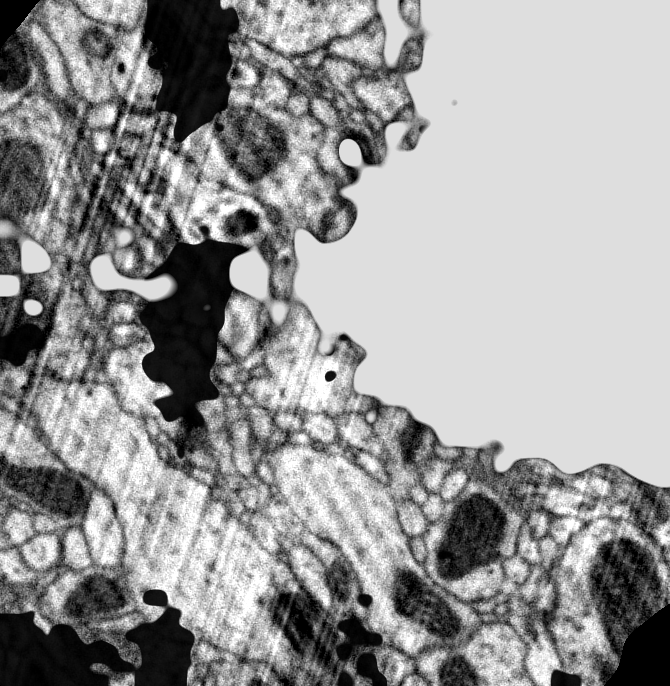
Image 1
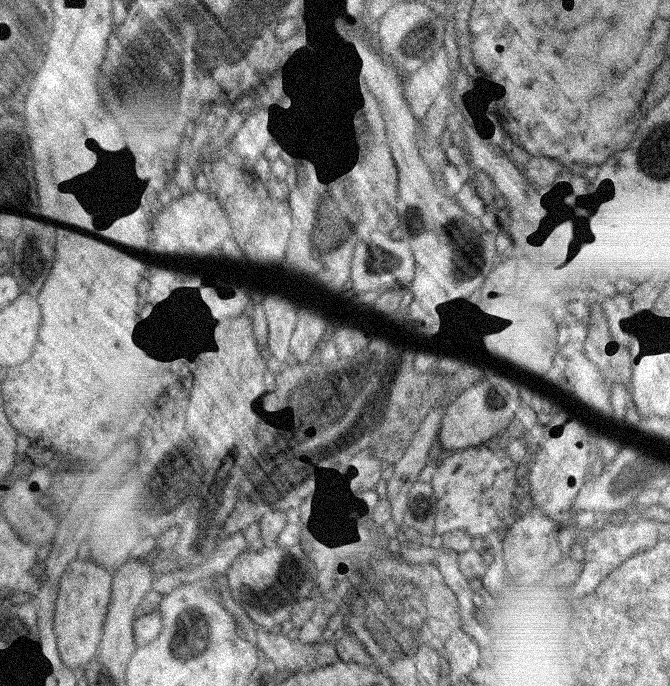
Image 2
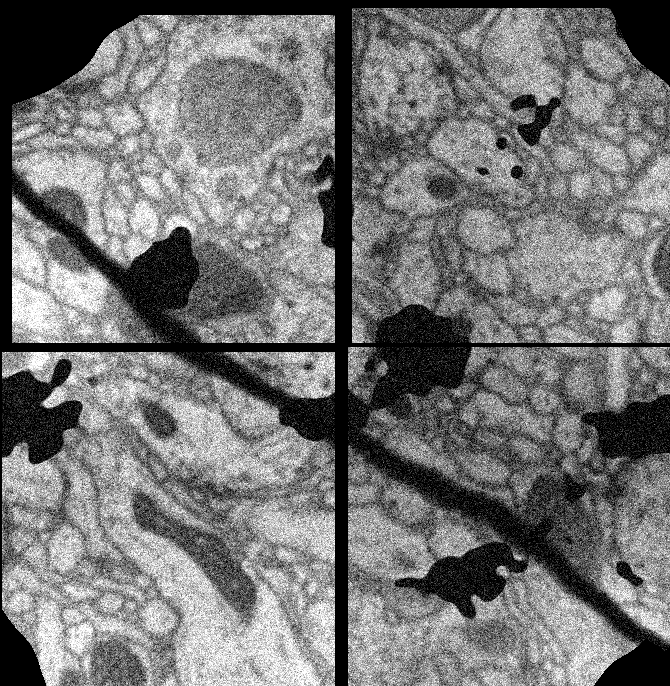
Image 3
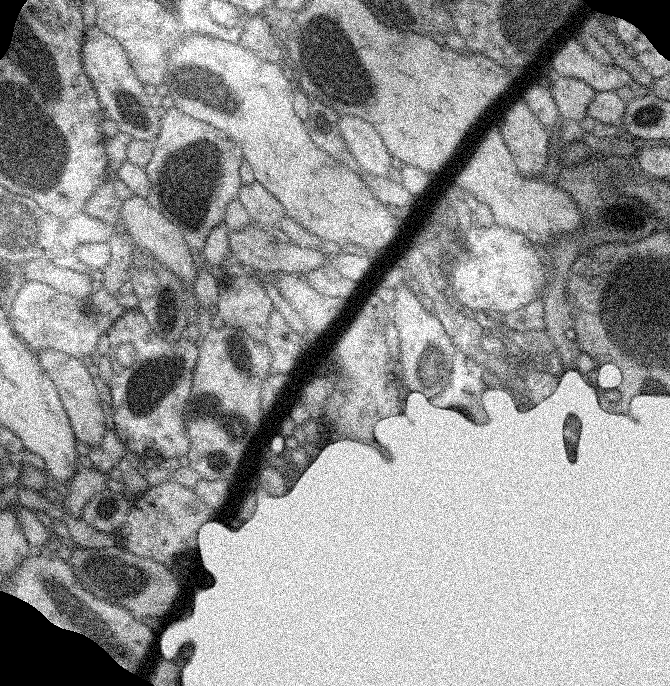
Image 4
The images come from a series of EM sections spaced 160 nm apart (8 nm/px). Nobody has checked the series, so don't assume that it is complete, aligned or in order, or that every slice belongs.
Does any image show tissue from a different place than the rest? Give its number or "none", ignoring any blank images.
none

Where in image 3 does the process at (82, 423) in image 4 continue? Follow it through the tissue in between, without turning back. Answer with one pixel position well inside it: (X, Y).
(471, 147)

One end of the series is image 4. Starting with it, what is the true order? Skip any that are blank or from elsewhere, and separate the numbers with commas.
4, 1, 2, 3

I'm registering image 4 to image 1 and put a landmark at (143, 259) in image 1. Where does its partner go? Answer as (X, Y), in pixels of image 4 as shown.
(520, 396)

